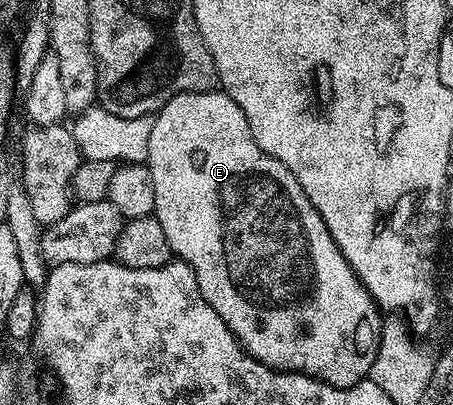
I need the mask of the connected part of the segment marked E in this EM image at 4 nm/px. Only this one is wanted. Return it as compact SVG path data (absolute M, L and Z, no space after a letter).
M222 90L182 92L169 98L162 110L154 113L145 165L151 171L153 193L156 195L153 215L157 222L161 222L161 230L165 230L165 238L169 238L172 253L190 266L205 302L209 302L209 306L213 306L213 310L221 314L221 322L229 326L231 333L239 340L239 345L253 359L270 368L276 368L279 372L304 372L307 376L338 388L348 388L368 379L382 338L384 313L341 254L337 242L333 242L321 214L317 214L313 202L309 202L305 190L301 190L301 182L297 182L297 178L293 178L293 174L285 166L281 166L277 158L265 154L265 150L257 146L249 130L249 122L245 122L245 114L241 114L241 106L237 106L233 98L229 98Z

